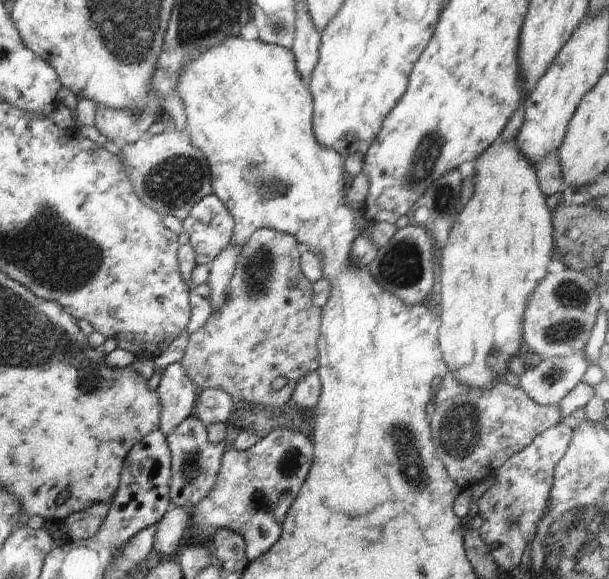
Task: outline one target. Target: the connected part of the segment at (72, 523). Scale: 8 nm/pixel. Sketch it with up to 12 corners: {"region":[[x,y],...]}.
{"region":[[111,502],[69,515],[69,541],[93,537],[103,525]]}

